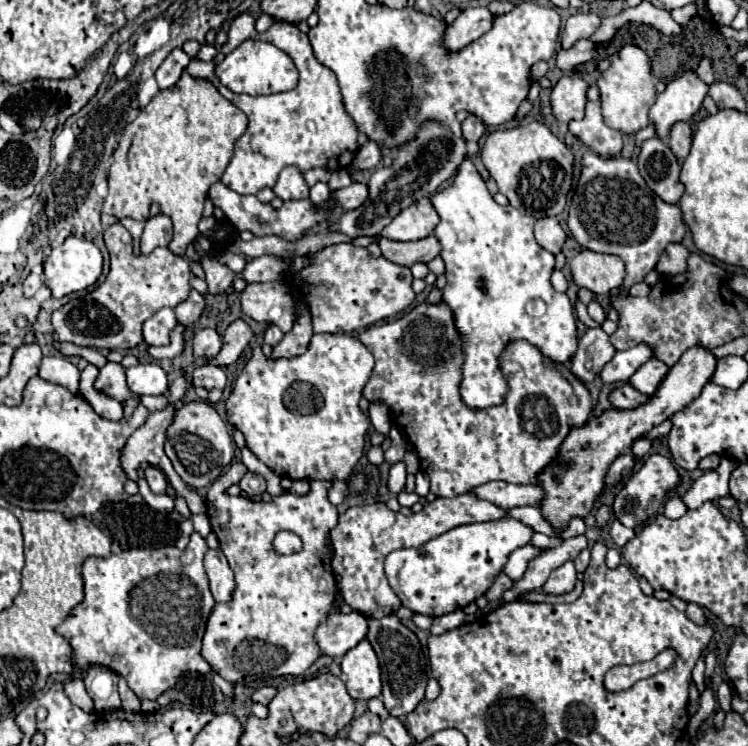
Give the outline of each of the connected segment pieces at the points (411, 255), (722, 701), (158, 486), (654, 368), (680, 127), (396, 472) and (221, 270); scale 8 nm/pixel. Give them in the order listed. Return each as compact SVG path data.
M428 236L416 242L394 242L394 240L380 240L382 256L400 266L412 266L414 262L428 264L440 254L440 242L436 236Z
M723 681L718 690L716 690L716 700L718 700L718 706L724 710L724 712L731 711L732 702L732 687L731 685Z
M152 466L146 468L146 482L148 482L148 486L150 486L150 490L152 490L154 494L164 494L164 492L166 492L168 480L166 480L166 476L164 476L162 470L152 468Z
M650 358L644 366L638 368L638 372L630 378L630 384L640 390L646 396L654 396L656 388L662 384L664 376L668 374L668 366L658 360L658 358Z
M676 122L672 126L668 146L672 148L674 156L678 158L678 164L682 164L690 152L690 146L692 146L692 130L686 122Z
M396 462L392 468L390 468L390 478L388 478L388 488L390 492L398 494L402 492L406 486L406 464L404 462Z
M206 256L202 260L202 268L204 268L204 274L206 274L206 284L208 284L208 290L212 294L224 294L226 288L232 284L234 280L234 272L220 264L216 258L210 258Z

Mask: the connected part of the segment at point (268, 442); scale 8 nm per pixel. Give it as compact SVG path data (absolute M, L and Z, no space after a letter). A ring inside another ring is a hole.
M314 334L310 344L308 344L308 350L300 356L294 356L294 358L280 358L280 360L268 360L260 348L254 350L254 356L250 358L250 362L244 366L242 374L236 378L236 384L232 388L232 394L230 398L226 400L226 416L228 416L228 422L232 426L236 426L244 438L246 438L246 446L252 450L252 454L258 456L258 460L262 460L268 468L272 468L278 476L290 476L292 480L296 478L302 478L302 480L330 480L332 488L329 490L328 498L330 502L338 506L342 504L344 500L344 478L348 478L348 474L352 472L350 468L356 466L356 462L362 458L364 454L364 446L366 446L366 434L370 430L370 418L360 410L358 402L360 402L360 396L362 396L362 388L366 386L370 374L372 374L372 368L374 368L374 356L368 352L368 348L356 338L356 336L350 336L350 334Z

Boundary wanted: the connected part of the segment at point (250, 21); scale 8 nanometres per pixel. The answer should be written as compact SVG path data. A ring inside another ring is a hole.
M240 14L228 32L228 42L220 48L218 56L210 62L190 60L188 74L194 78L208 80L216 86L216 90L232 100L250 120L248 130L244 136L236 142L234 158L227 166L221 177L221 182L238 192L238 194L256 194L262 188L272 188L278 180L280 170L286 166L296 166L302 174L312 168L326 168L326 170L342 170L346 168L356 152L358 152L358 130L352 124L352 118L348 116L340 88L336 82L336 76L330 68L322 66L314 54L312 46L308 42L308 36L302 34L296 26L286 22L274 22L264 34L258 34L254 28L254 18L250 14ZM256 38L256 40L268 40L276 48L284 50L296 64L300 72L298 86L284 94L270 94L270 96L246 96L246 94L234 94L226 86L222 86L214 76L214 66L230 54L240 42Z

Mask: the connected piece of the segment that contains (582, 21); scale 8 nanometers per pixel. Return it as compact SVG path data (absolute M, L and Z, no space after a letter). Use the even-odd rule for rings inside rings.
M572 14L564 24L562 46L570 48L576 40L590 38L600 28L600 16L596 14Z

